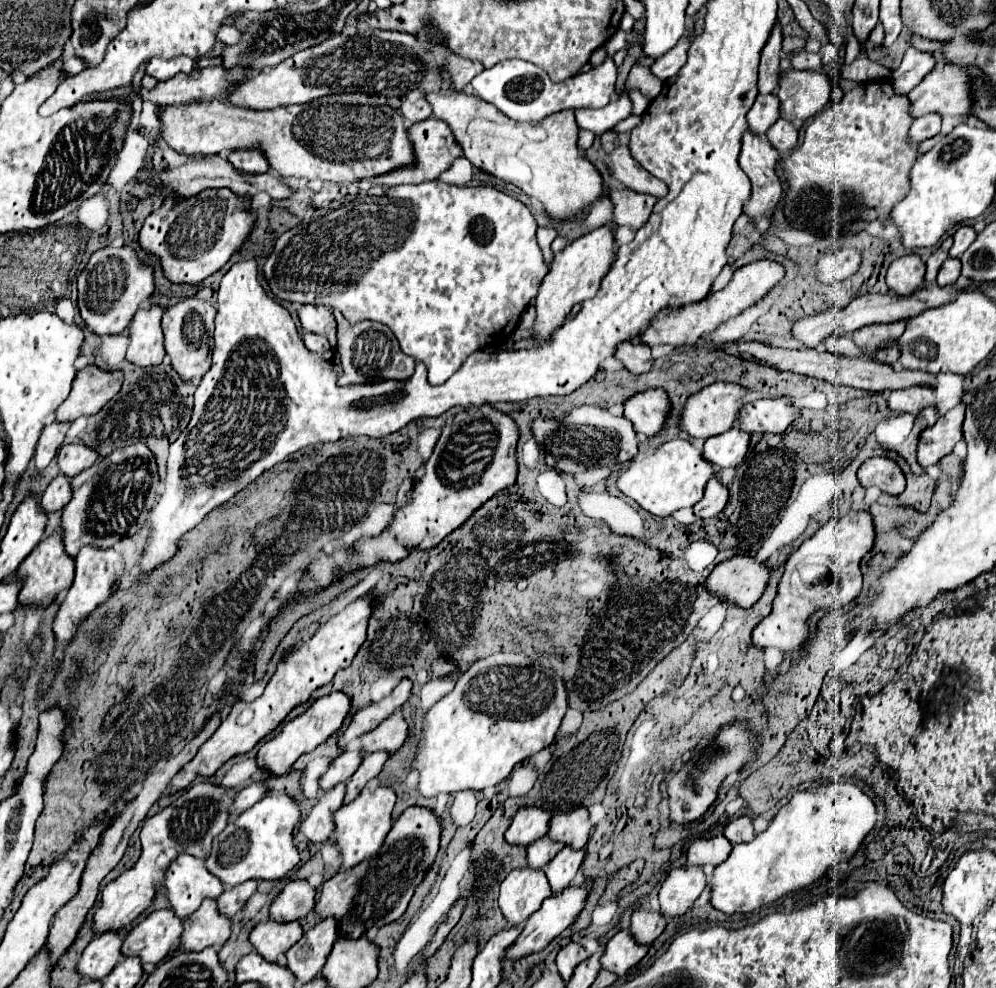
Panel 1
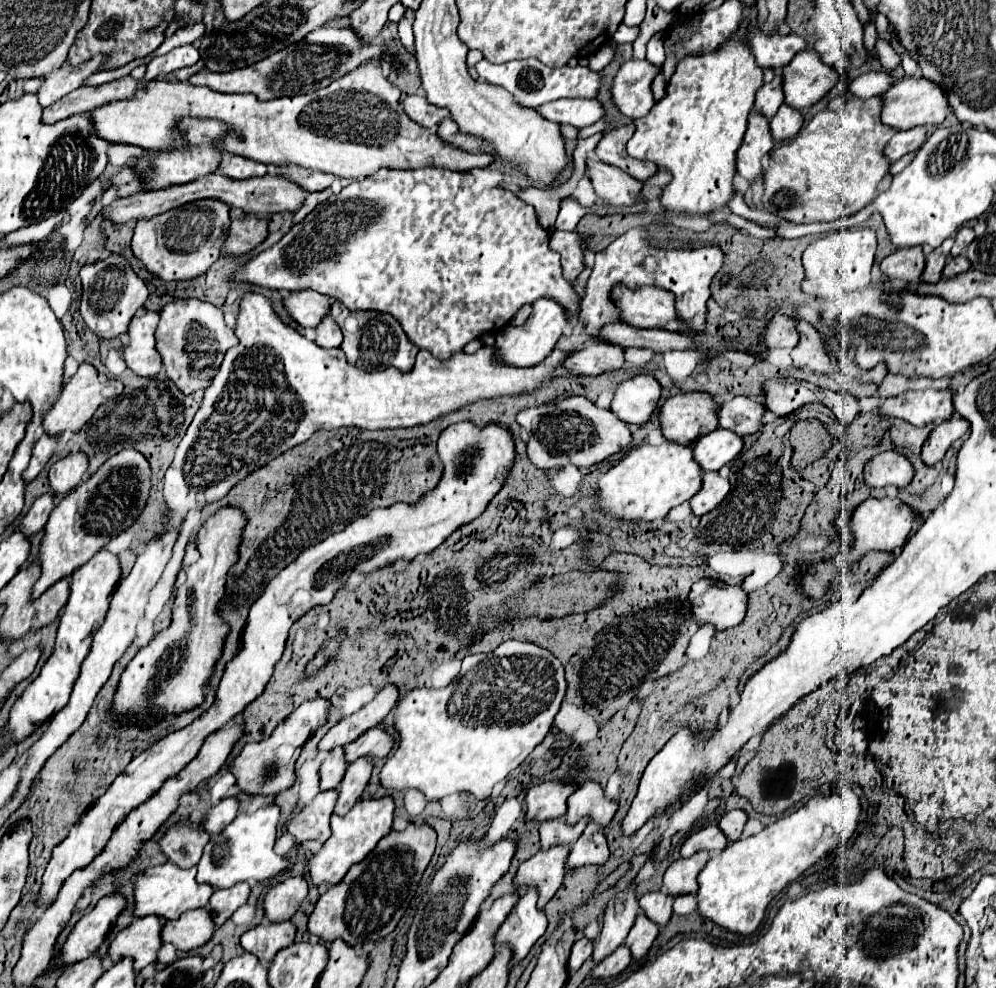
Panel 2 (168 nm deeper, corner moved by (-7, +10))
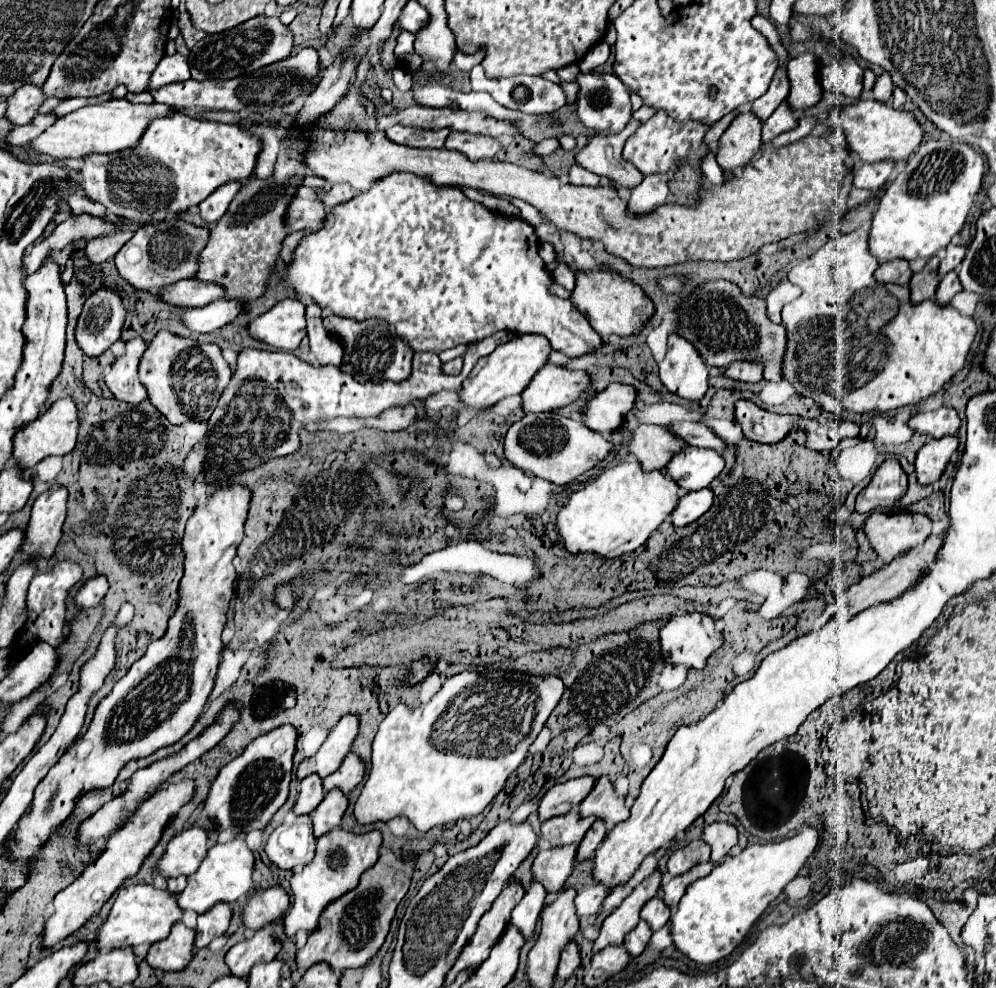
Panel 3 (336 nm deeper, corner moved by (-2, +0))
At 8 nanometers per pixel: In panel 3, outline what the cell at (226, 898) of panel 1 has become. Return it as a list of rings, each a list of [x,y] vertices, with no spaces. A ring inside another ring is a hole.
[[[218,902],[208,912],[198,916],[196,948],[206,948],[216,936],[222,936],[232,920],[232,908],[228,902]]]

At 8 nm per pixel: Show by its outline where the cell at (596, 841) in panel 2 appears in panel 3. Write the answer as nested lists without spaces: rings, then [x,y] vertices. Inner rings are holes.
[[[596,820],[596,822],[590,826],[590,830],[586,832],[586,836],[582,838],[580,846],[578,846],[576,862],[584,862],[584,860],[588,860],[588,858],[594,854],[594,850],[598,848],[598,844],[602,842],[604,836],[606,836],[604,822],[602,822],[602,820]]]

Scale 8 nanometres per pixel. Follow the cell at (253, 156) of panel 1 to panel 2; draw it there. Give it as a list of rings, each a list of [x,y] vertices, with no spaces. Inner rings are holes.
[[[225,154],[223,162],[219,166],[219,172],[225,174],[227,178],[233,178],[233,180],[247,180],[247,178],[255,178],[255,176],[267,174],[267,166],[259,164],[255,160],[243,158],[243,156]]]

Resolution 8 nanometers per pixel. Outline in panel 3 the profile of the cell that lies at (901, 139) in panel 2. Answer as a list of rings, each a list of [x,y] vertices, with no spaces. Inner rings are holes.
[[[892,160],[862,164],[860,168],[854,170],[854,186],[856,188],[880,188],[894,170],[896,170],[896,164]]]

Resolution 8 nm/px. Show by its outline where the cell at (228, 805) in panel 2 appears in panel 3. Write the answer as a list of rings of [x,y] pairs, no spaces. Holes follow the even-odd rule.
[[[192,826],[174,836],[160,860],[158,874],[170,876],[190,876],[198,870],[200,862],[208,854],[208,830],[202,826]]]

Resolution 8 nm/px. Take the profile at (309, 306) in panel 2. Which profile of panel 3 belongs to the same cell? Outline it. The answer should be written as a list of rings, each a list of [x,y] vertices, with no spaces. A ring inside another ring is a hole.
[[[286,298],[286,300],[278,302],[276,306],[272,306],[268,312],[264,312],[260,318],[252,320],[248,324],[248,330],[254,338],[264,340],[266,344],[274,346],[276,350],[292,352],[298,348],[298,344],[306,336],[306,318],[304,316],[306,316],[306,306],[298,298]]]

